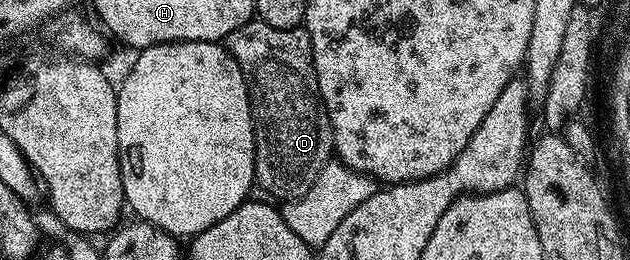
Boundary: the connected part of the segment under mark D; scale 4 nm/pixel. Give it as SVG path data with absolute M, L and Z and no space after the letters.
M254 19L248 21L243 27L239 27L235 31L231 31L231 35L225 38L223 42L226 49L233 54L233 58L239 63L239 67L245 76L245 82L249 88L249 106L253 112L253 134L255 135L255 181L258 186L262 185L270 198L276 199L278 202L284 203L294 201L303 195L307 195L307 191L311 191L311 183L315 183L315 179L319 175L319 171L334 156L333 148L333 128L329 122L329 116L325 110L325 105L321 101L321 92L319 91L319 83L315 75L315 67L313 66L313 48L311 47L311 39L309 32L304 27L295 29L280 29L279 27L271 27L266 21Z

